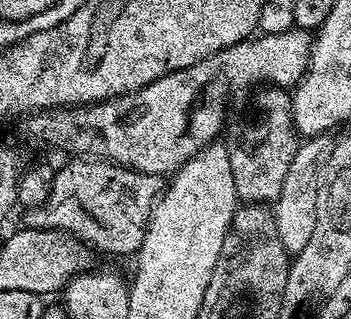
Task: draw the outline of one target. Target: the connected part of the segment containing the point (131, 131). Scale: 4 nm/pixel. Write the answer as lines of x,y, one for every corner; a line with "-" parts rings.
293,27
281,34
259,34
221,50
216,56
205,58
185,70
165,74
149,82
149,86
138,88
126,96
101,100
90,107
52,108
28,115
25,120
27,136
35,144
60,148
63,152
71,152
67,154
75,158
109,160
113,164
120,164
122,168
142,172
148,177
163,178
163,175
166,177
178,172
202,148
207,148
220,139
219,131
222,130
223,119
227,116
227,103
231,100
231,92
247,92
250,88
258,89
260,86
291,90
296,84
300,84
311,61
312,43
312,33
305,28

